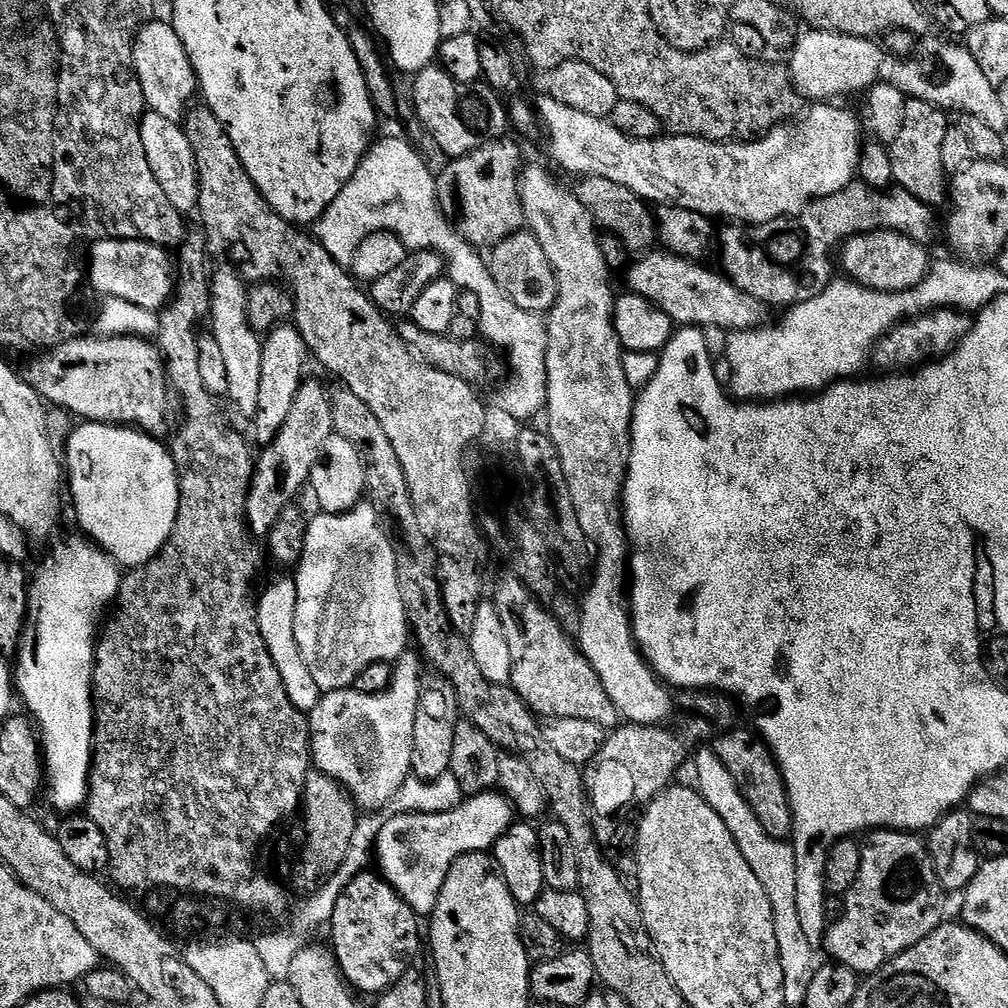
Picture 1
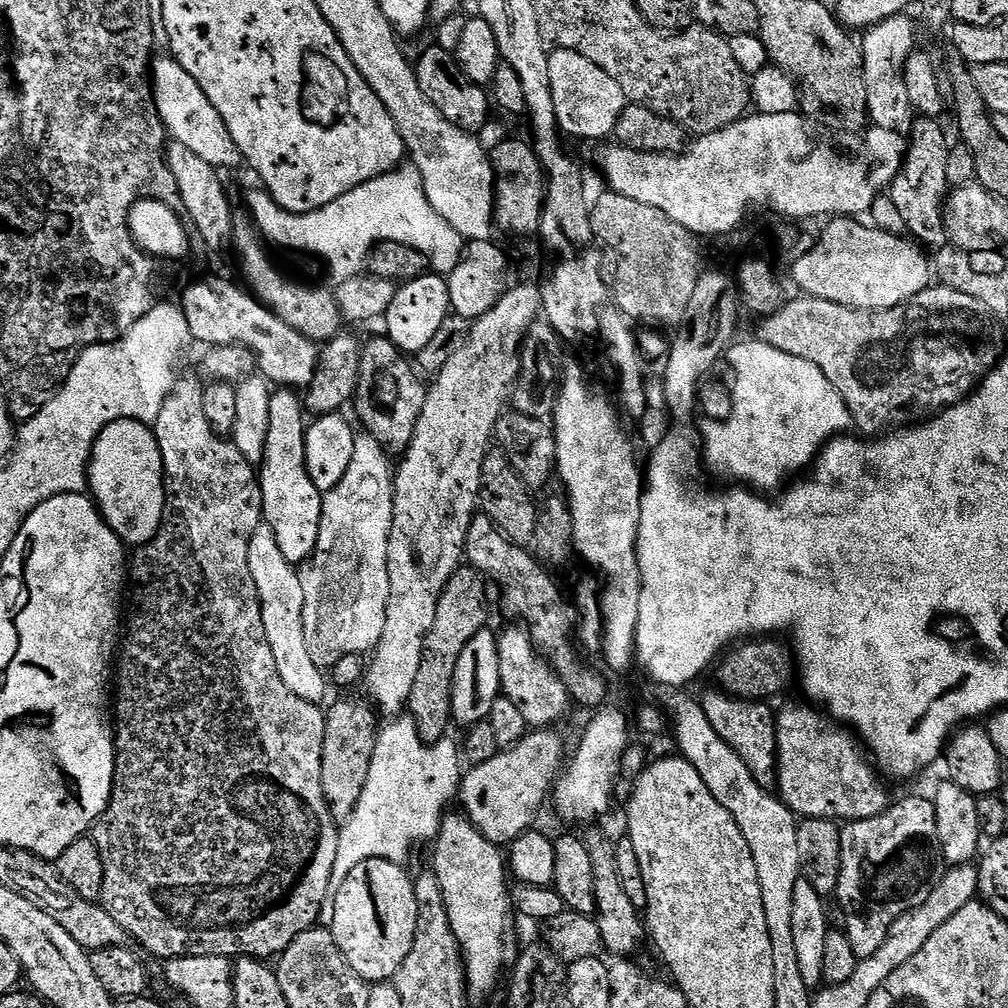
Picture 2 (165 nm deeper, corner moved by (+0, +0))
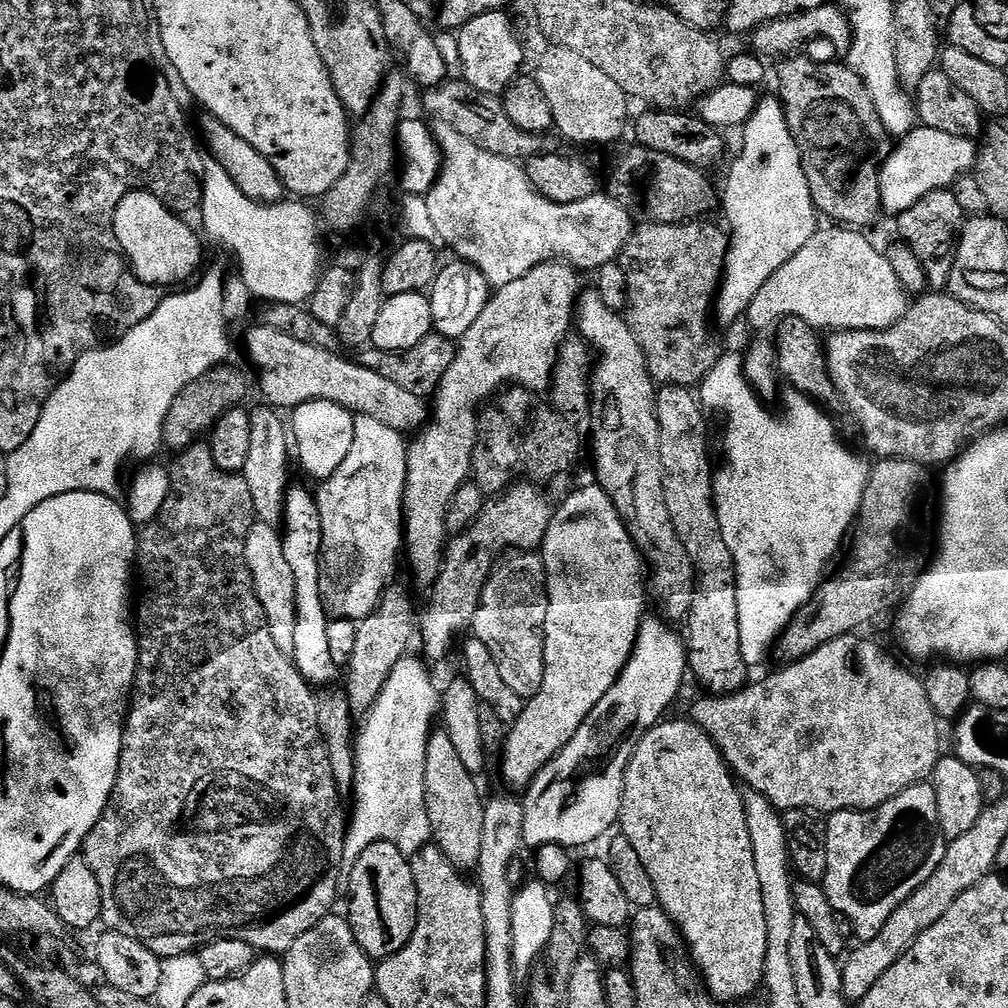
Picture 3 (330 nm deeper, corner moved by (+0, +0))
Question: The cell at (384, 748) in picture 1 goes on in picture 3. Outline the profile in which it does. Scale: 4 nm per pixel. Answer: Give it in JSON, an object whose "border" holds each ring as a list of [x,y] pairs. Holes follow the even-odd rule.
{"border":[[[549,262],[547,264],[539,264],[534,270],[530,270],[530,274],[522,274],[522,278],[516,279],[514,282],[510,282],[510,286],[502,286],[495,289],[491,293],[488,300],[488,304],[482,314],[478,315],[474,324],[466,330],[463,337],[458,340],[458,347],[456,350],[456,357],[454,362],[450,366],[450,370],[446,370],[446,374],[442,378],[442,382],[436,387],[436,395],[434,397],[434,403],[430,408],[430,419],[425,423],[424,427],[419,429],[415,433],[414,439],[408,444],[408,469],[406,470],[406,486],[404,487],[404,515],[402,517],[402,540],[406,545],[406,556],[408,552],[408,564],[412,567],[412,576],[416,579],[416,584],[424,590],[431,589],[432,585],[436,583],[438,574],[442,570],[444,565],[444,549],[450,539],[450,533],[446,526],[446,518],[448,517],[448,507],[452,505],[452,499],[462,485],[469,483],[470,477],[473,475],[472,471],[472,451],[475,446],[476,436],[476,417],[480,412],[483,401],[488,395],[499,393],[505,386],[511,386],[514,384],[521,384],[523,388],[528,388],[534,394],[540,394],[540,392],[547,393],[552,386],[552,375],[556,369],[556,355],[560,353],[560,345],[564,342],[564,337],[569,335],[570,329],[574,324],[574,309],[576,302],[580,298],[582,291],[582,285],[580,285],[581,273],[577,269],[573,268],[571,264],[567,262]]]}

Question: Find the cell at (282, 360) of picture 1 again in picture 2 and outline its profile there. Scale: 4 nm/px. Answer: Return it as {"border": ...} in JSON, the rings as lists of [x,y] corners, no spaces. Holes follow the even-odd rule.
{"border":[[[280,386],[273,391],[270,398],[270,431],[266,434],[264,461],[258,465],[264,511],[263,523],[268,524],[270,530],[274,530],[274,538],[282,549],[286,562],[297,566],[303,565],[304,561],[310,559],[318,546],[318,530],[322,526],[322,502],[324,501],[318,486],[314,486],[308,473],[304,416],[306,417],[306,409],[303,399],[293,389]]]}

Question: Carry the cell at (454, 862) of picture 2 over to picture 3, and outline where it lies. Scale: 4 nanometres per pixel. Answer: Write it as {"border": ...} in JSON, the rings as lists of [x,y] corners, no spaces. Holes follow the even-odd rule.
{"border":[[[445,730],[433,731],[428,739],[426,748],[426,774],[424,775],[424,789],[426,790],[426,814],[432,823],[432,835],[435,847],[450,858],[450,862],[461,870],[475,869],[478,857],[482,855],[482,818],[484,817],[485,797],[480,797],[480,788],[476,785],[477,777],[470,770],[466,770],[462,757],[450,734]]]}

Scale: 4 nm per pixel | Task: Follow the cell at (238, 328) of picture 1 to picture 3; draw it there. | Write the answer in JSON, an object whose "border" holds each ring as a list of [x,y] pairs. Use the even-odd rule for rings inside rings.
{"border":[[[271,406],[252,408],[250,422],[250,450],[242,475],[250,486],[250,498],[254,498],[254,510],[261,524],[279,525],[284,518],[284,499],[290,487],[288,481],[288,456],[290,460],[290,428],[279,411]]]}

